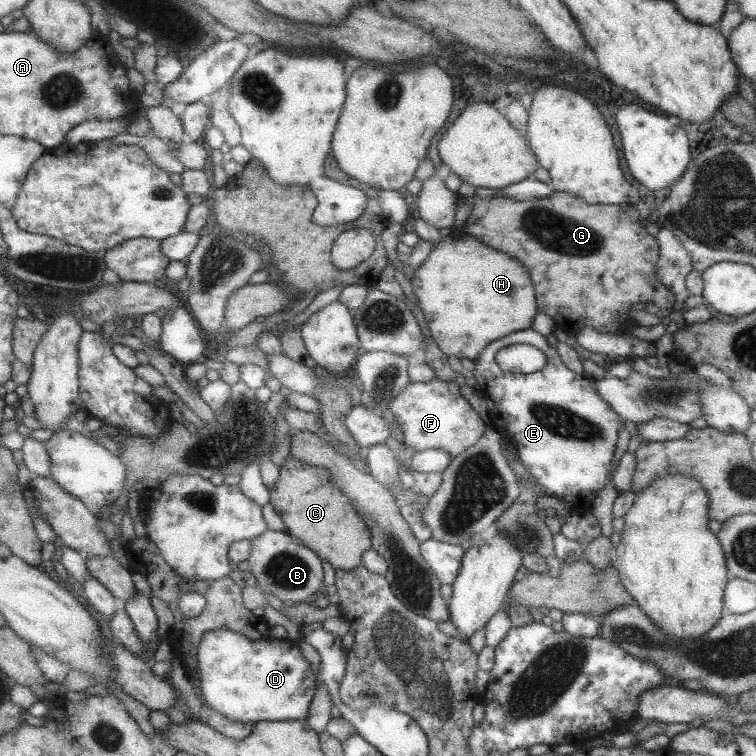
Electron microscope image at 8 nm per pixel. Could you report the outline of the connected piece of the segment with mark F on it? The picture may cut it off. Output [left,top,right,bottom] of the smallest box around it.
[389,378,488,458]

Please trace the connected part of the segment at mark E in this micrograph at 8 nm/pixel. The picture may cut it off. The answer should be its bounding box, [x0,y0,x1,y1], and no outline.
[470,327,623,514]

